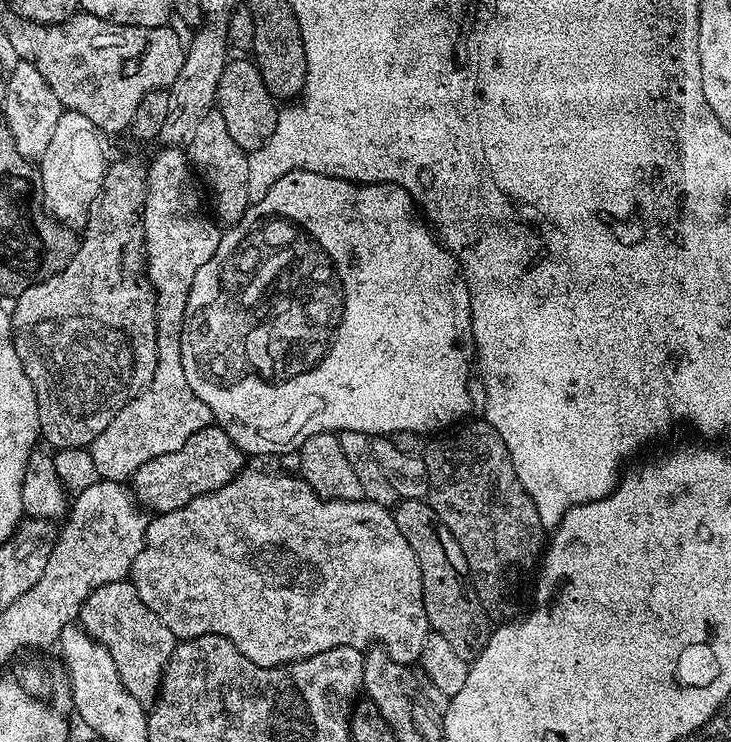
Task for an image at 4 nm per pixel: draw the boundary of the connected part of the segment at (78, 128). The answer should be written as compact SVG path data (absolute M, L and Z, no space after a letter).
M64 110L58 118L58 126L54 126L54 134L50 134L46 150L40 155L38 171L45 209L65 228L80 230L87 225L88 211L100 193L102 178L110 163L104 140L105 133L94 126L86 114Z

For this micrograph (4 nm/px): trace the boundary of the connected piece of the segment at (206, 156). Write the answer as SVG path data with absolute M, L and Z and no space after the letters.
M217 110L208 112L202 118L202 122L198 122L198 130L194 130L194 134L187 141L186 152L198 173L199 179L201 181L204 179L208 183L209 190L212 191L210 208L215 219L224 226L238 223L250 207L248 195L249 153L240 149L238 143L230 138L229 127L226 126L226 121L220 112Z

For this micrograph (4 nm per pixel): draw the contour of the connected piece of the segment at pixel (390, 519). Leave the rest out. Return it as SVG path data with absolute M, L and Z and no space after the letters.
M245 470L240 475L234 477L231 484L222 486L217 492L202 494L178 510L157 515L148 525L148 533L146 534L144 545L138 554L138 558L134 558L134 566L130 573L130 583L138 590L138 598L142 598L142 602L146 602L148 609L172 631L177 641L193 640L206 634L221 636L230 642L234 642L237 650L246 658L250 658L250 662L254 662L258 666L266 666L267 668L277 668L279 664L293 664L296 660L305 660L322 650L330 650L338 646L350 646L351 648L364 650L372 645L383 648L386 654L390 654L390 658L394 658L394 662L412 666L419 661L420 655L422 654L422 645L425 644L430 631L428 619L426 618L426 606L422 598L422 574L418 570L418 558L414 554L414 550L410 550L410 546L406 542L402 530L398 530L395 515L385 505L373 504L367 498L363 500L325 500L323 496L319 496L305 480L301 480L299 475L296 474L292 474L292 476L275 476L272 472L251 472L251 470Z

